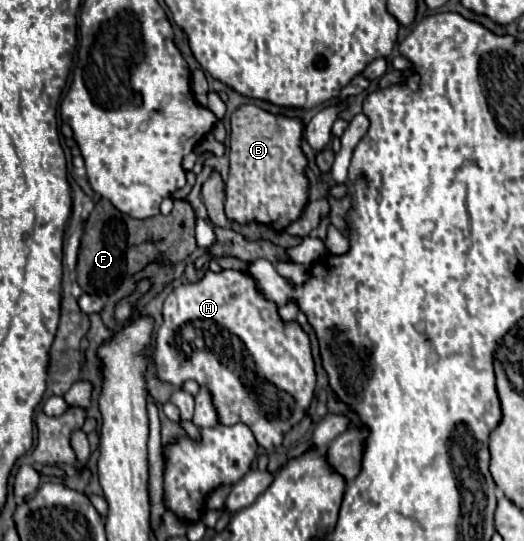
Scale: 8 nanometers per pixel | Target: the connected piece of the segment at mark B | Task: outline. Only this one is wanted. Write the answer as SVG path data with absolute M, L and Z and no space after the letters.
M254 104L240 106L232 114L232 132L230 132L230 174L226 180L226 216L238 222L256 220L260 224L274 226L274 230L284 230L290 222L294 222L302 208L308 202L308 182L304 178L304 168L308 164L306 156L300 148L302 122L298 118L274 116L270 112L260 110Z

